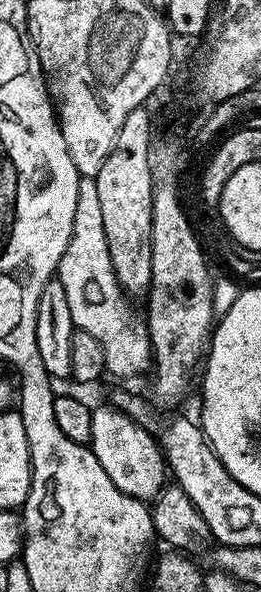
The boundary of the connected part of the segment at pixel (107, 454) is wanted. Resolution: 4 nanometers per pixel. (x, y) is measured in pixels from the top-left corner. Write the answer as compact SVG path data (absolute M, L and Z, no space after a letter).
M106 404L92 413L92 436L88 443L90 451L94 453L96 460L100 460L100 468L108 472L112 484L116 484L120 492L144 503L157 498L168 482L168 467L162 447L155 435L153 438L150 433L147 427L133 422L127 414L114 409L113 405Z

